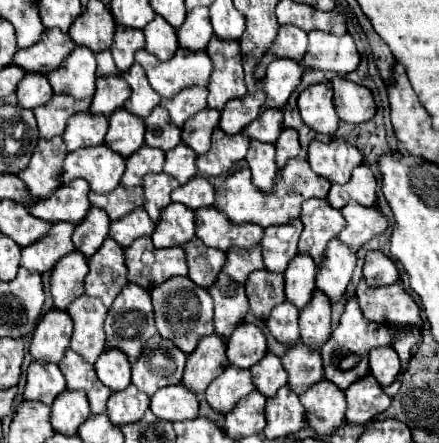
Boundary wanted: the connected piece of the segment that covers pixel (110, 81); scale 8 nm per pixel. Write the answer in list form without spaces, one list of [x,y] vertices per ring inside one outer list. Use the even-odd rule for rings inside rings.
[[[114,76],[98,78],[90,112],[102,114],[102,116],[112,116],[112,112],[116,112],[118,108],[124,106],[128,96],[130,96],[130,88],[122,78],[114,78]]]

